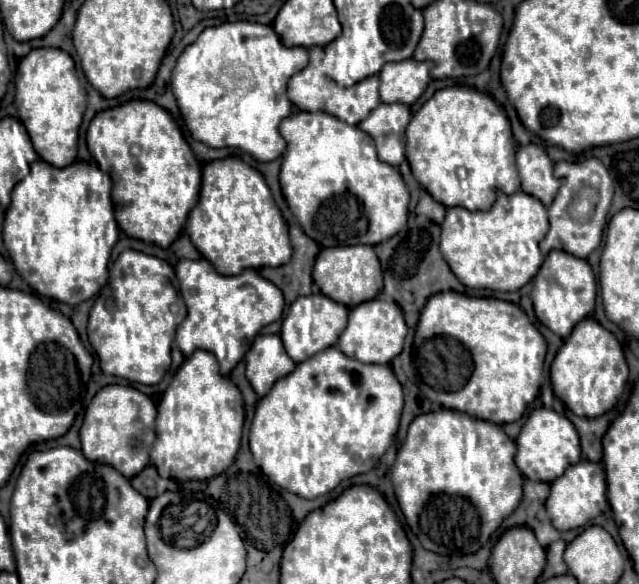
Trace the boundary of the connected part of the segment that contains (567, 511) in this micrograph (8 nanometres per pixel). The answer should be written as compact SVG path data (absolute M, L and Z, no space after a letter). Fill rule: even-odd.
M579 461L571 465L559 479L551 483L551 495L545 503L553 527L559 531L579 529L591 519L595 519L597 515L601 515L609 507L605 491L607 491L607 483L605 483L605 469L601 463Z

